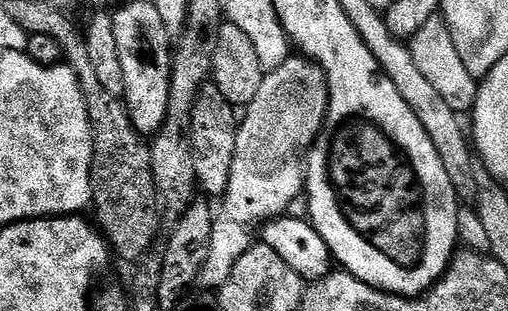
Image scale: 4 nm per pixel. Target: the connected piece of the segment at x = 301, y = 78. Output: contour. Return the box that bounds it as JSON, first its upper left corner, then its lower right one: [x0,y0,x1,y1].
[200,56,329,291]

